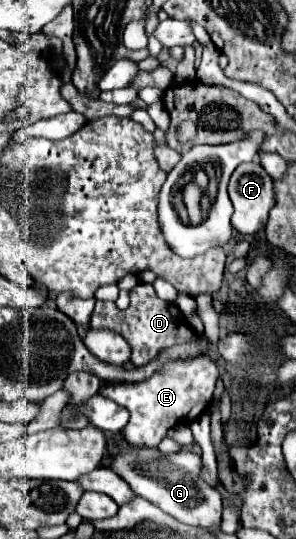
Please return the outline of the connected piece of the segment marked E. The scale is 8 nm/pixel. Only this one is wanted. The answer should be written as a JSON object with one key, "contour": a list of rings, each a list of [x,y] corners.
{"contour":[[[200,355],[192,359],[168,361],[152,377],[138,383],[106,383],[100,387],[98,395],[128,409],[130,423],[122,429],[122,435],[130,447],[158,447],[170,427],[190,423],[208,409],[216,381],[218,367],[214,359]]]}

